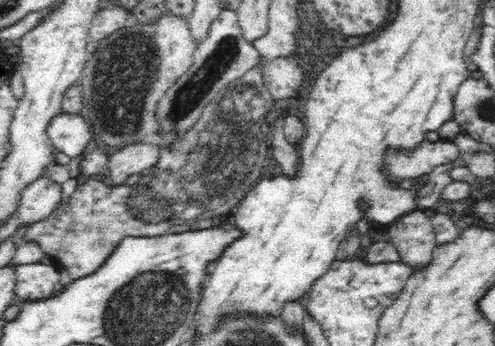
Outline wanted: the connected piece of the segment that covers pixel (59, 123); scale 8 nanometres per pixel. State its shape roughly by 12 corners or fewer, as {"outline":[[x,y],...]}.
{"outline":[[62,112],[48,123],[56,152],[82,155],[92,133],[82,114]]}

